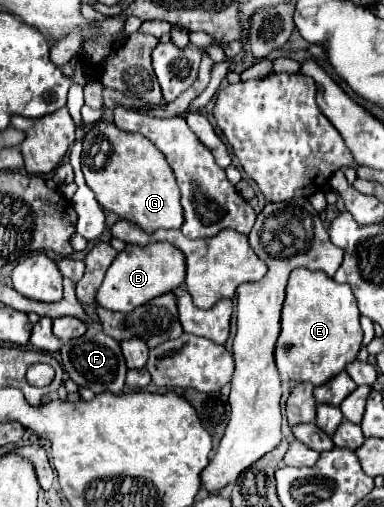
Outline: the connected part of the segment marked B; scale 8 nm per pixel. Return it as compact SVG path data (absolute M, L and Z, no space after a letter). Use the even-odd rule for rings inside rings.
M150 242L146 246L126 244L126 248L110 264L102 286L98 288L96 300L104 308L116 312L130 312L148 300L172 292L184 284L186 278L186 256L166 242Z

